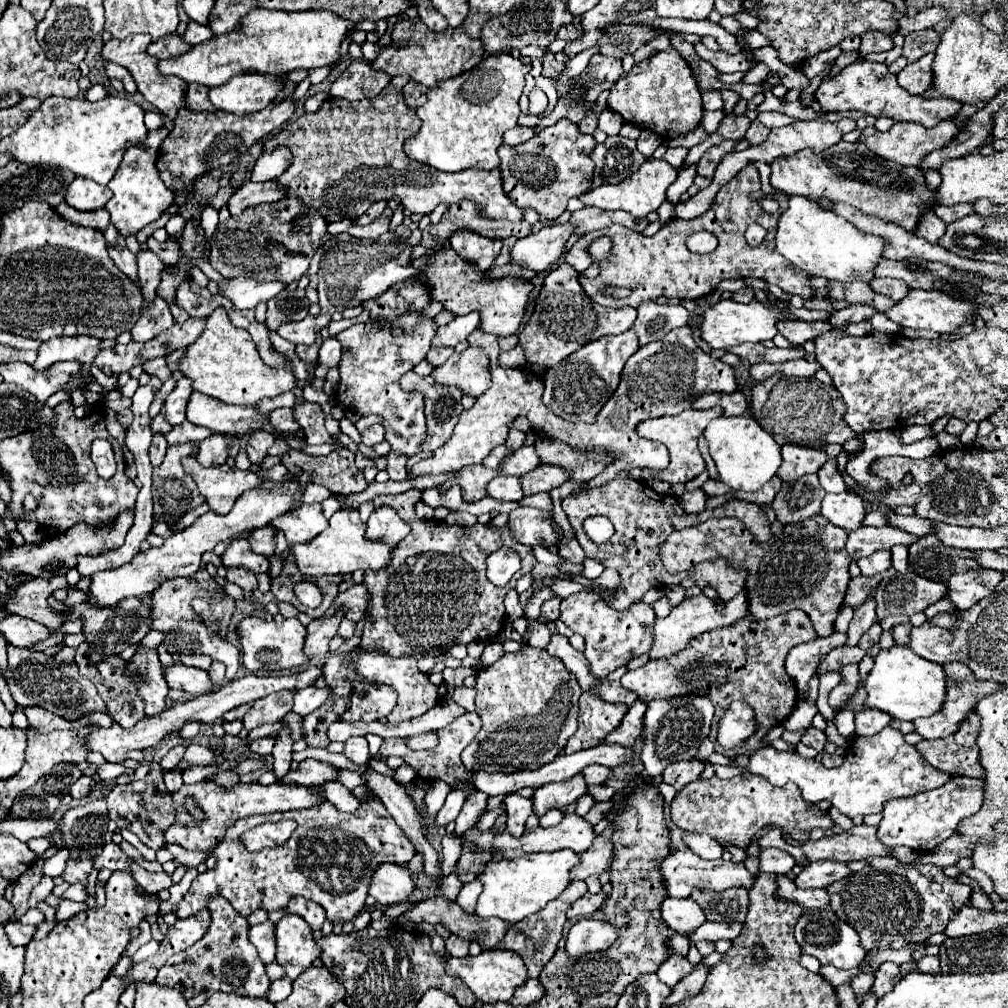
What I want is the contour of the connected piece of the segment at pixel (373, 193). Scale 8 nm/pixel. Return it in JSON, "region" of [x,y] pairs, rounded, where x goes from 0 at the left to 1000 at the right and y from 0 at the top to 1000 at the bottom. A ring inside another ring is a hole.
{"region":[[[382,86],[374,96],[370,98],[360,98],[360,100],[342,100],[342,98],[324,98],[320,106],[313,112],[303,112],[295,120],[291,120],[287,126],[283,126],[277,134],[265,138],[263,150],[273,148],[275,144],[283,144],[291,152],[291,162],[289,166],[273,180],[279,180],[287,195],[297,195],[307,207],[316,209],[322,219],[338,219],[338,217],[352,217],[360,213],[372,199],[378,197],[394,197],[402,207],[408,211],[418,211],[424,213],[428,211],[436,201],[455,201],[459,197],[471,199],[477,203],[477,213],[485,217],[505,217],[505,219],[515,219],[519,217],[519,211],[515,205],[505,199],[505,195],[499,189],[497,184],[497,170],[487,168],[459,168],[453,172],[439,172],[434,170],[426,164],[414,162],[408,156],[402,154],[400,142],[414,132],[418,126],[418,118],[414,116],[412,108],[408,108],[402,102],[400,90],[394,86]]]}

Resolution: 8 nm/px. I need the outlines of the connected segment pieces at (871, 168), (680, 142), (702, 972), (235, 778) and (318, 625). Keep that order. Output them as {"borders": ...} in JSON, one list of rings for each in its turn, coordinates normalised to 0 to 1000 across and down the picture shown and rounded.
{"borders":[[[[832,140],[813,154],[797,148],[785,156],[769,158],[765,162],[765,184],[779,193],[795,193],[805,197],[820,209],[828,201],[842,201],[860,213],[872,213],[878,219],[898,225],[900,229],[910,227],[910,219],[920,205],[930,205],[930,188],[920,186],[918,176],[910,166],[874,160],[874,156],[864,152],[860,144],[852,140]]],[[[689,126],[688,130],[674,134],[672,138],[665,138],[663,140],[663,146],[682,146],[682,148],[686,148],[688,144],[691,144],[691,142],[695,142],[695,140],[699,140],[699,138],[701,138],[701,132],[697,130],[697,126]]],[[[697,955],[691,957],[691,959],[688,961],[688,965],[684,965],[680,971],[676,971],[676,973],[668,979],[668,983],[666,983],[666,987],[662,989],[660,997],[664,999],[664,997],[670,997],[670,995],[674,995],[674,993],[678,993],[678,991],[682,991],[682,989],[689,989],[691,985],[695,985],[701,967],[703,967],[703,959],[699,959]]],[[[225,763],[225,765],[217,765],[215,769],[207,771],[205,775],[211,775],[211,777],[223,781],[223,783],[229,783],[229,781],[233,781],[233,779],[239,777],[239,771],[237,771],[237,767],[233,767],[231,763]]],[[[334,604],[330,610],[313,614],[305,620],[305,634],[303,634],[303,650],[305,652],[316,656],[324,650],[326,636],[330,634],[330,630],[334,630],[334,624],[336,624],[336,618],[340,612],[342,612],[340,604]]]]}

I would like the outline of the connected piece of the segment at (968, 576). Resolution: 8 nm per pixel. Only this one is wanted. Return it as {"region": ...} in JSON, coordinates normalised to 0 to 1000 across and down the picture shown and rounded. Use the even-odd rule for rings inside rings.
{"region":[[[985,564],[951,568],[939,576],[941,580],[939,594],[943,594],[951,606],[961,604],[969,596],[981,592],[991,576],[993,576],[993,568]]]}

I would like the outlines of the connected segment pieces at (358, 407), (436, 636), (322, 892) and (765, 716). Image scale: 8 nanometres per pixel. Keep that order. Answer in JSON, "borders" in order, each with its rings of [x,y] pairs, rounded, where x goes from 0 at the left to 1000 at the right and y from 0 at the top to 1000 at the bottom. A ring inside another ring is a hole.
{"borders":[[[[414,309],[400,311],[388,320],[364,318],[360,322],[348,322],[334,332],[334,338],[340,342],[336,360],[338,378],[332,390],[336,402],[348,408],[356,408],[358,412],[380,412],[382,438],[390,447],[396,447],[404,453],[418,447],[418,441],[424,434],[424,420],[418,390],[400,388],[396,376],[422,356],[428,346],[432,328],[432,318],[428,314],[422,314],[420,309]]],[[[406,485],[398,491],[380,491],[370,495],[372,503],[386,501],[390,503],[398,515],[402,515],[408,521],[408,529],[396,539],[396,543],[390,549],[390,557],[386,563],[376,566],[364,566],[360,578],[364,580],[368,588],[366,598],[366,612],[362,614],[360,622],[360,644],[378,644],[380,648],[386,648],[388,652],[420,652],[420,650],[434,650],[441,648],[451,638],[465,638],[469,634],[485,636],[493,632],[501,618],[501,600],[499,592],[505,585],[512,581],[512,576],[522,568],[527,567],[533,558],[529,545],[517,541],[507,529],[505,523],[487,523],[487,521],[475,521],[469,523],[447,523],[441,517],[434,515],[416,515],[412,509],[412,493],[416,491],[416,485]],[[497,543],[509,543],[517,551],[517,564],[509,571],[499,584],[485,578],[481,572],[481,555],[485,549],[497,545]]],[[[370,793],[360,795],[352,807],[338,807],[332,799],[320,797],[309,803],[241,811],[227,820],[225,830],[211,842],[215,860],[193,870],[174,906],[178,912],[188,910],[199,904],[209,888],[221,888],[241,910],[245,910],[255,902],[265,906],[283,902],[289,890],[299,888],[316,896],[324,904],[326,914],[348,914],[362,902],[366,874],[374,860],[384,854],[402,860],[414,846],[390,811],[378,807],[384,807],[382,799],[378,799],[376,793]],[[279,813],[291,813],[297,816],[283,838],[261,842],[257,846],[247,846],[243,838],[237,838],[237,830],[243,824],[257,816]]],[[[787,604],[779,610],[761,614],[761,616],[743,616],[735,614],[729,620],[707,624],[703,628],[697,628],[695,632],[688,634],[684,642],[676,648],[670,648],[668,652],[660,654],[646,654],[642,660],[622,666],[616,672],[616,678],[630,686],[638,697],[644,697],[648,693],[660,693],[660,691],[672,691],[682,688],[701,689],[709,699],[711,715],[717,711],[719,703],[731,693],[743,697],[747,705],[751,707],[753,725],[743,731],[737,739],[727,743],[717,743],[711,737],[711,721],[705,721],[703,733],[708,739],[709,747],[714,747],[722,752],[738,747],[747,749],[749,743],[757,741],[757,733],[763,727],[765,721],[777,717],[791,697],[791,682],[787,680],[787,674],[779,666],[779,652],[787,640],[807,636],[811,632],[811,626],[807,626],[807,620],[803,612],[795,604]]]]}

